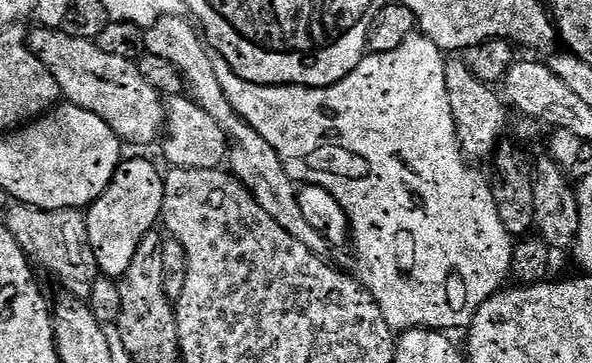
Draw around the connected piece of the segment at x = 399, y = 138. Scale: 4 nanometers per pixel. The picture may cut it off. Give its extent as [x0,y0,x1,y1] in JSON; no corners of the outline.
[214,32,516,331]

